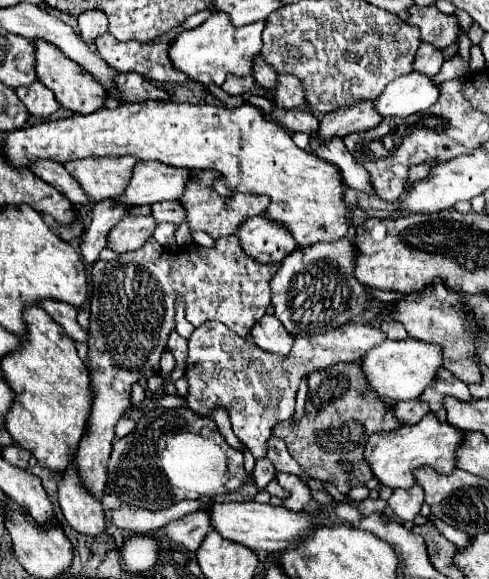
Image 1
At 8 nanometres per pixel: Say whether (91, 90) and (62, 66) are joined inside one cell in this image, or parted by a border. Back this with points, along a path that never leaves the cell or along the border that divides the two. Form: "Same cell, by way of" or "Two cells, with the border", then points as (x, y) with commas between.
Same cell, by way of (76, 79)

